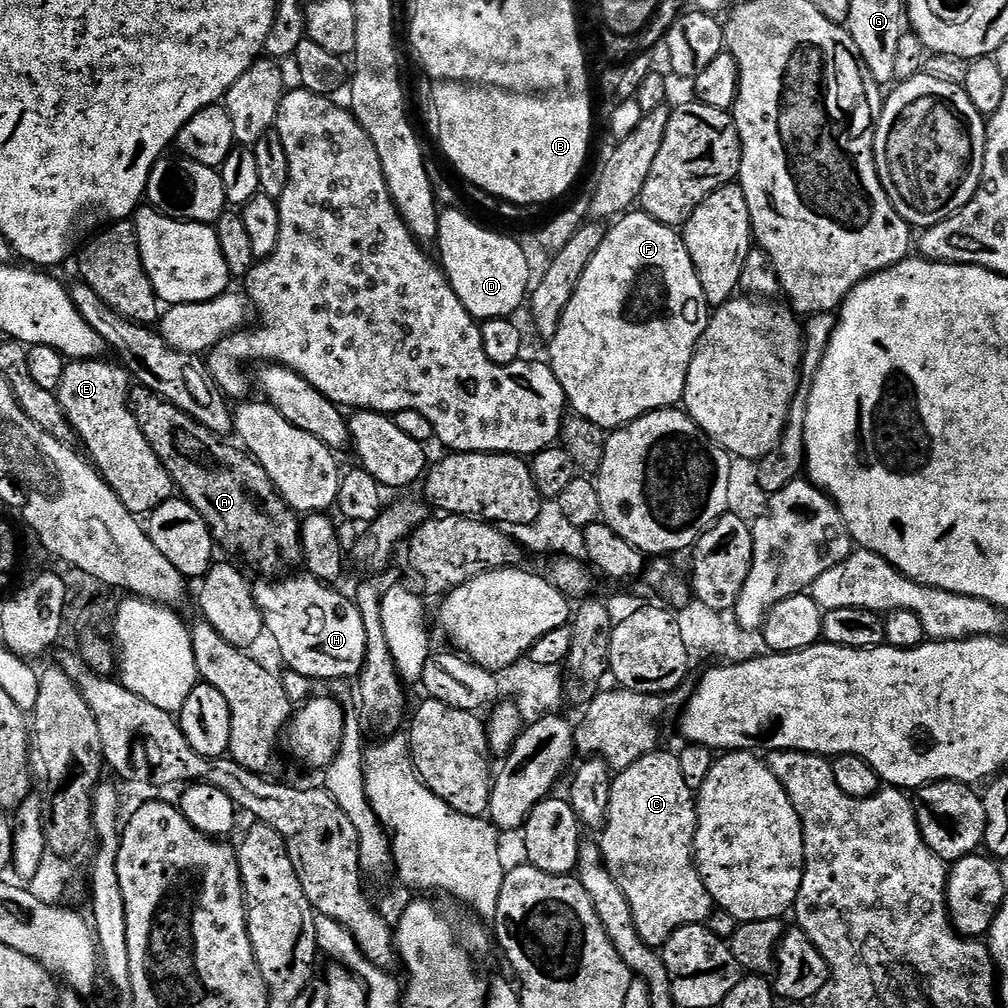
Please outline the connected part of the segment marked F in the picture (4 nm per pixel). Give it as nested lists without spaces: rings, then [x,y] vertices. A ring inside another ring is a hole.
[[[632,210],[619,217],[608,228],[602,246],[598,246],[598,254],[594,254],[594,258],[590,258],[590,266],[586,266],[586,274],[582,274],[582,282],[578,282],[578,290],[574,290],[574,298],[570,298],[570,306],[566,306],[566,314],[562,314],[558,334],[550,337],[549,344],[552,345],[548,348],[546,360],[562,386],[567,407],[575,415],[590,418],[590,422],[594,422],[606,430],[623,428],[624,425],[634,422],[646,414],[658,412],[661,408],[675,408],[683,401],[686,390],[686,374],[690,370],[690,362],[694,358],[696,347],[700,344],[709,319],[710,305],[702,290],[698,270],[694,270],[690,250],[686,250],[684,245],[683,235],[677,229],[650,218],[643,210]]]

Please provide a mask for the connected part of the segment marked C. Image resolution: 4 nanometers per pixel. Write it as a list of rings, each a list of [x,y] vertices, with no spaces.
[[[665,750],[651,752],[644,756],[634,766],[619,769],[612,777],[612,789],[610,790],[610,806],[608,807],[608,822],[602,830],[604,837],[598,840],[600,849],[604,852],[604,864],[610,870],[610,874],[622,886],[622,894],[626,894],[626,902],[630,902],[630,910],[634,914],[634,922],[638,926],[638,934],[645,940],[651,948],[663,949],[664,943],[682,926],[691,924],[703,924],[714,911],[712,895],[706,890],[706,886],[700,877],[700,871],[696,868],[696,796],[694,789],[686,782],[686,777],[682,774],[679,755],[672,756]]]

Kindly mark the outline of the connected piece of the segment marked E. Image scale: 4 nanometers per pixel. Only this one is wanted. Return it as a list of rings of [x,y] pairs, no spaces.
[[[107,358],[91,360],[73,360],[65,363],[62,382],[58,389],[61,407],[63,408],[78,440],[88,447],[87,455],[97,472],[105,482],[116,491],[116,497],[137,518],[147,517],[158,506],[173,499],[174,485],[168,468],[160,461],[158,454],[151,448],[146,434],[139,428],[129,404],[130,373],[127,367],[111,364]]]

